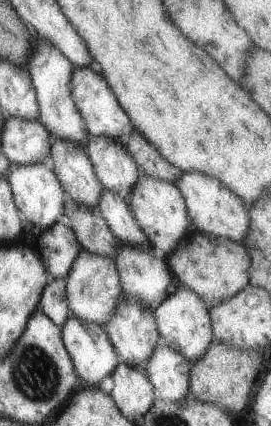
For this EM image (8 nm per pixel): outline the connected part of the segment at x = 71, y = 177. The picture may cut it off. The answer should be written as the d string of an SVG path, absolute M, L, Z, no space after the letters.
M53 138L49 163L62 183L68 199L82 207L95 209L100 203L103 185L96 177L85 148L78 147L72 141Z

